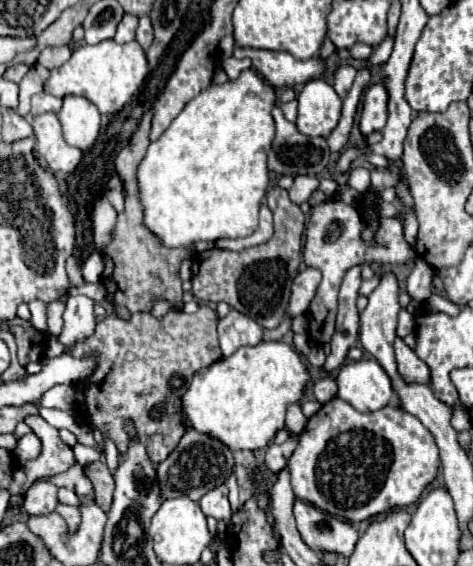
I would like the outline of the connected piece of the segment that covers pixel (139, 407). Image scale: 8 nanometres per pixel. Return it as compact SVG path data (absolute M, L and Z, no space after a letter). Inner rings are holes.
M201 304L195 314L171 310L161 320L147 312L129 318L111 312L95 324L89 338L69 348L73 358L95 356L95 370L79 382L85 394L85 416L91 426L115 442L121 456L125 456L131 440L127 424L135 426L135 438L147 448L153 464L163 462L175 450L185 432L181 398L195 372L221 358L217 320L215 310L207 304Z

